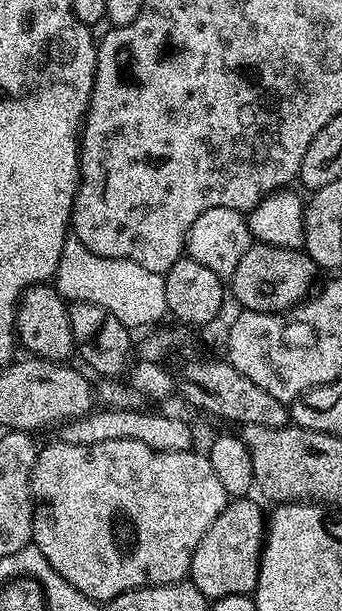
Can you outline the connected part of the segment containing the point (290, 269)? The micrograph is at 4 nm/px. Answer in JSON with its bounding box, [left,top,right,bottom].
[228,242,319,314]

